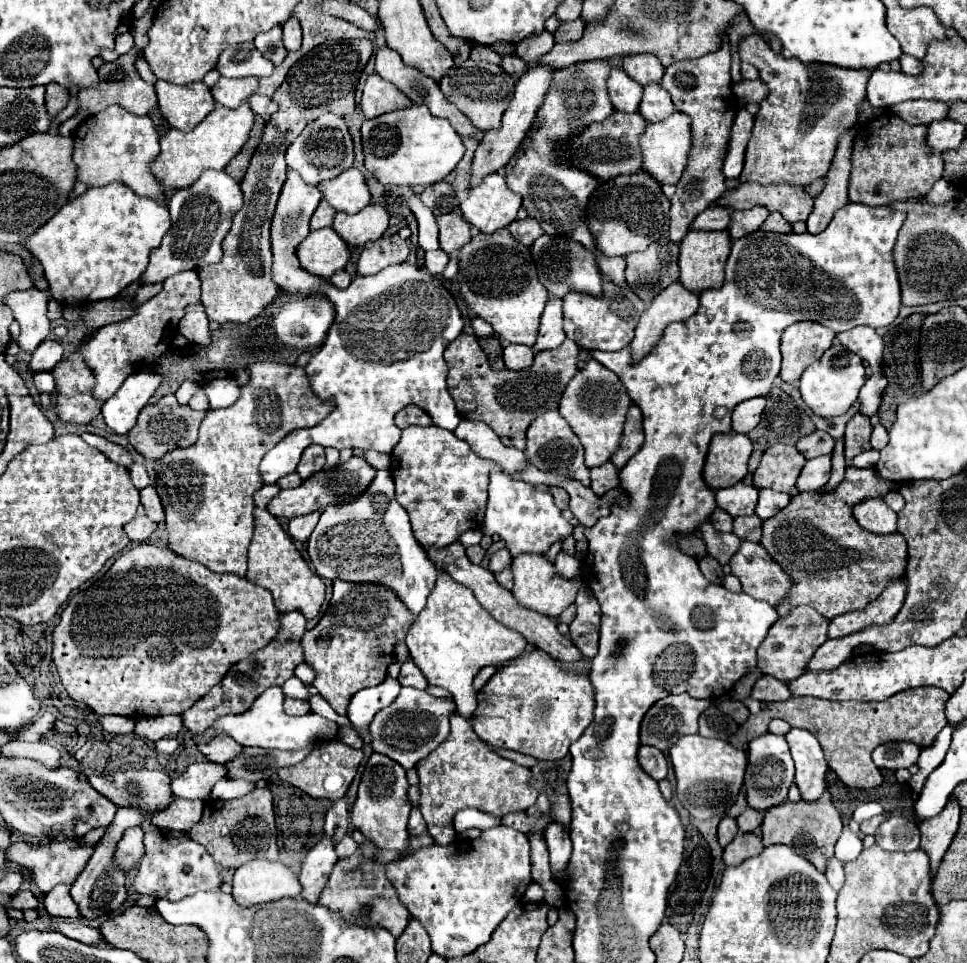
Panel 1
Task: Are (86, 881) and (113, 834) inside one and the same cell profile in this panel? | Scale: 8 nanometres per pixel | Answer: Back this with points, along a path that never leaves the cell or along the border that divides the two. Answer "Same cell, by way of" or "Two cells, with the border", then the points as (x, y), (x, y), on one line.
Same cell, by way of (105, 859)

